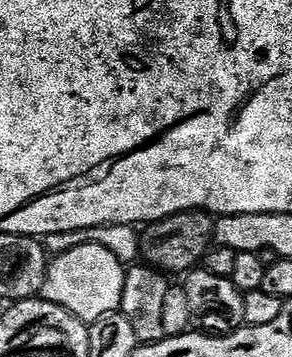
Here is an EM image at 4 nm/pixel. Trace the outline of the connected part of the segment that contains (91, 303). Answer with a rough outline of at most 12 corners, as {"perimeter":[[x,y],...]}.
{"perimeter":[[105,246],[48,263],[42,299],[94,322],[119,311],[125,265]]}

